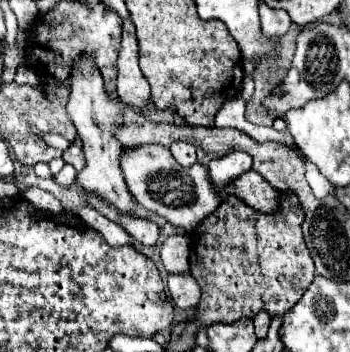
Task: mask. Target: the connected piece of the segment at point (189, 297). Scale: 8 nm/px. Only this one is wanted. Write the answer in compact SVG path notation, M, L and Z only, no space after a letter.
M170 274L168 276L168 290L170 290L172 302L182 310L196 306L200 300L200 286L196 284L196 280L192 276Z

